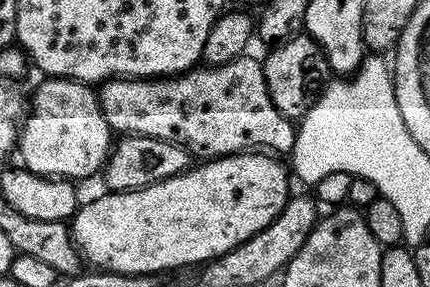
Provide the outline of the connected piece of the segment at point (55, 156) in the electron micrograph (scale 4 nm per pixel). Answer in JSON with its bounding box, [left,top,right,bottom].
[17,77,113,181]

